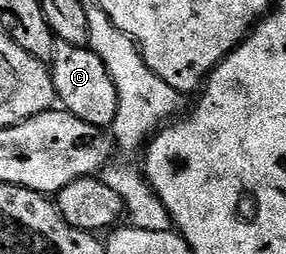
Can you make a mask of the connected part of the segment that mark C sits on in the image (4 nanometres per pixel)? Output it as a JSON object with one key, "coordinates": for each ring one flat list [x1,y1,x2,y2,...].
{"coordinates":[[59,43,52,61,54,94,57,103,71,112,80,122,88,122,103,130,109,129,116,118,118,95,116,86,100,58,90,47,77,48,71,44]]}

